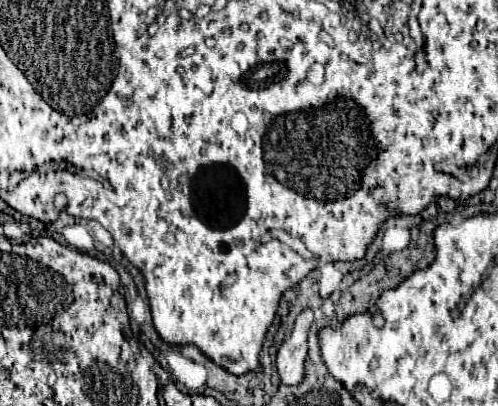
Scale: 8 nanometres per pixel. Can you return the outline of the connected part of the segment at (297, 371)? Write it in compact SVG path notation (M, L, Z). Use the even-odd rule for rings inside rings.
M304 309L295 320L292 333L278 349L276 367L284 385L298 385L304 379L304 359L306 359L306 339L312 325L312 309Z

